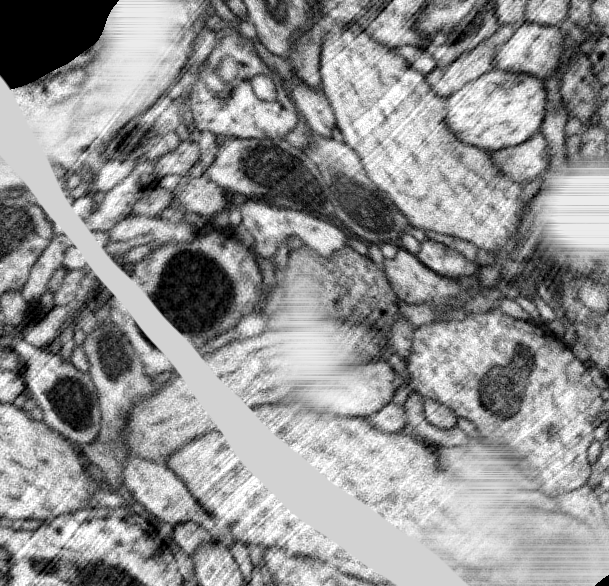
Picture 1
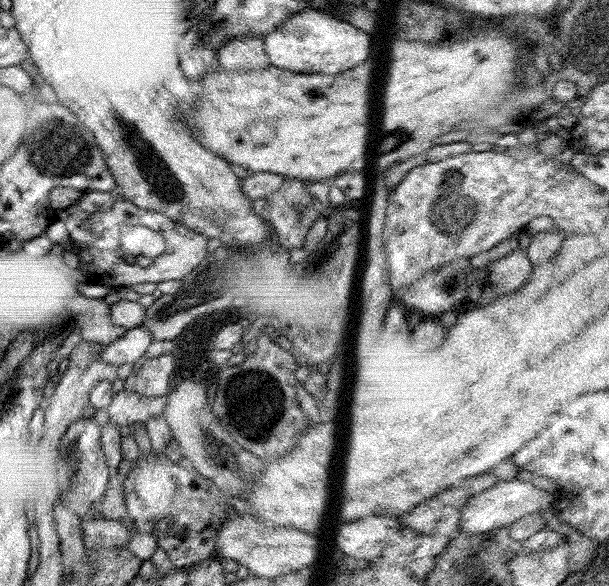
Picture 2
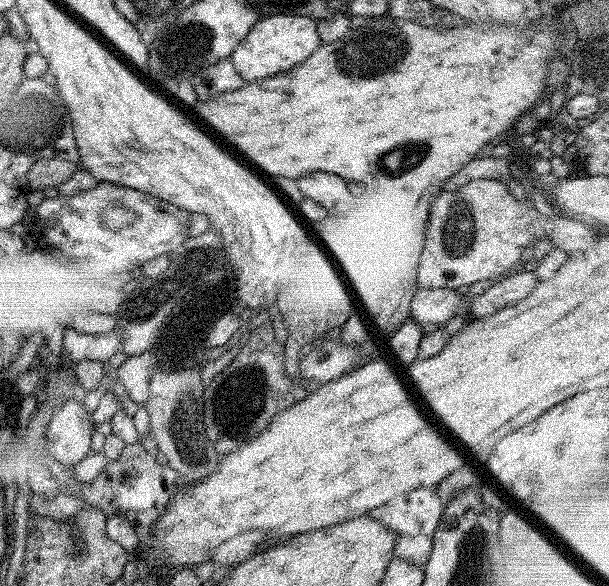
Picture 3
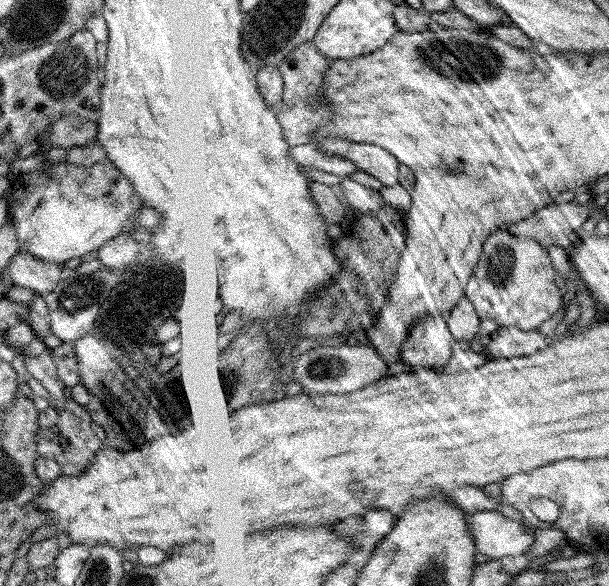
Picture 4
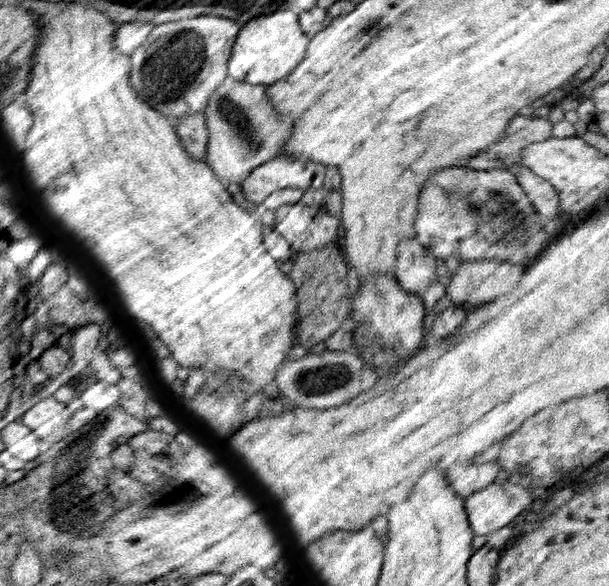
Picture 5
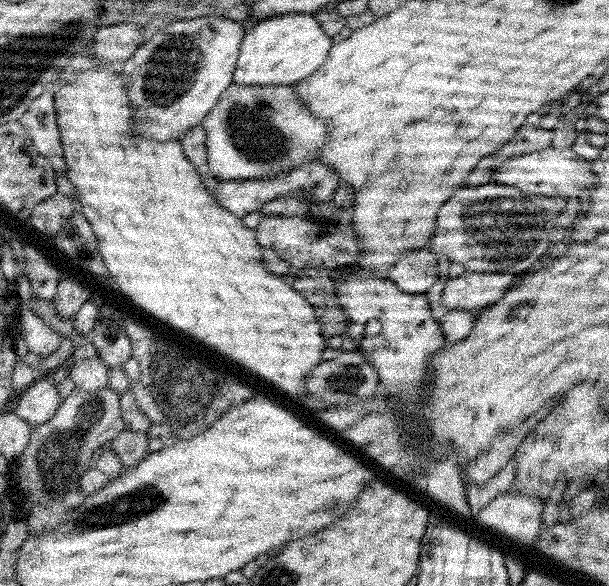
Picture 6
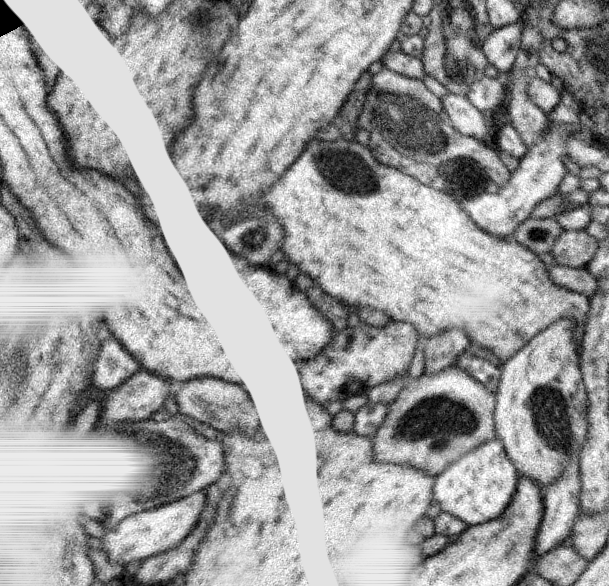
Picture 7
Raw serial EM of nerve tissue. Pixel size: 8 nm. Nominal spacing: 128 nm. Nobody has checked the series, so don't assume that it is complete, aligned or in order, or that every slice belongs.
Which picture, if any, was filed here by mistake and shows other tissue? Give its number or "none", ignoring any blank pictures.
none

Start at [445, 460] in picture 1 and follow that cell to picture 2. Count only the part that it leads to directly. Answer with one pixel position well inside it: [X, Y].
[487, 284]

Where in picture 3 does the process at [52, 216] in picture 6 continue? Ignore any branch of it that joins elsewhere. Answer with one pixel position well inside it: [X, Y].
[43, 175]

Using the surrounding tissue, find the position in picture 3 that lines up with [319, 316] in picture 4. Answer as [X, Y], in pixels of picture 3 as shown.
[315, 314]

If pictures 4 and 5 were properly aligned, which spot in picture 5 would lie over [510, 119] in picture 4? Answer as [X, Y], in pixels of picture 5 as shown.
[422, 67]

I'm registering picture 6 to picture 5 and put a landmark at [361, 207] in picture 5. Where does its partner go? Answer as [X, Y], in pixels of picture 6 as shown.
[372, 235]

